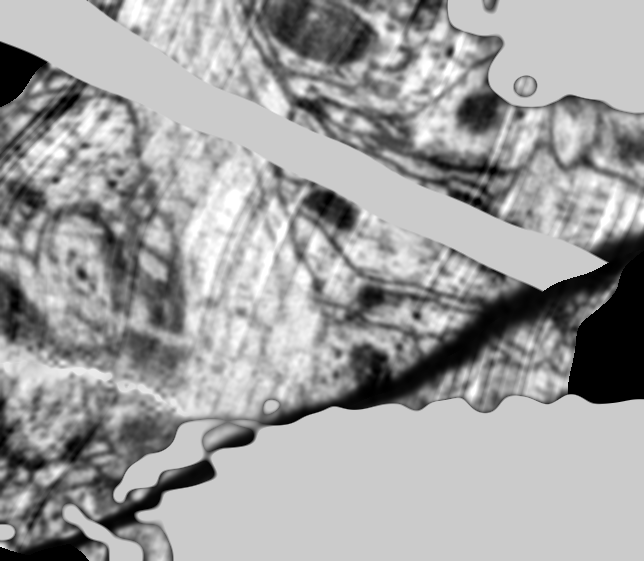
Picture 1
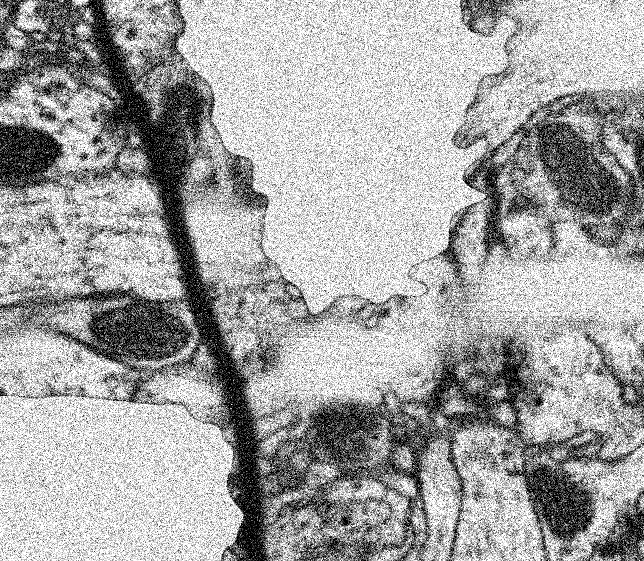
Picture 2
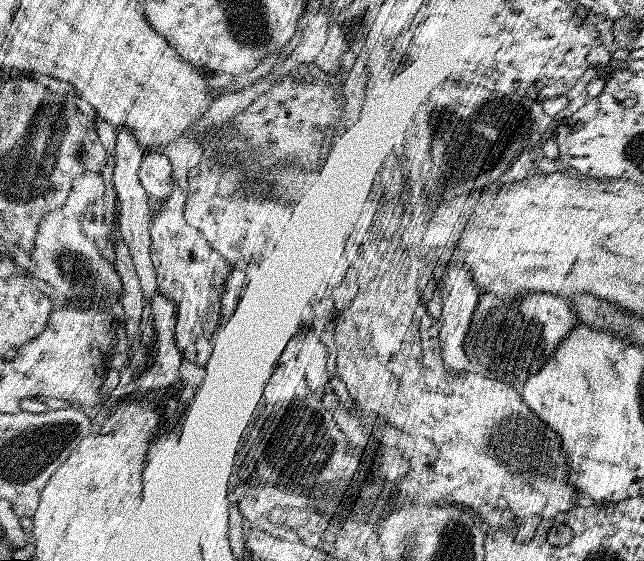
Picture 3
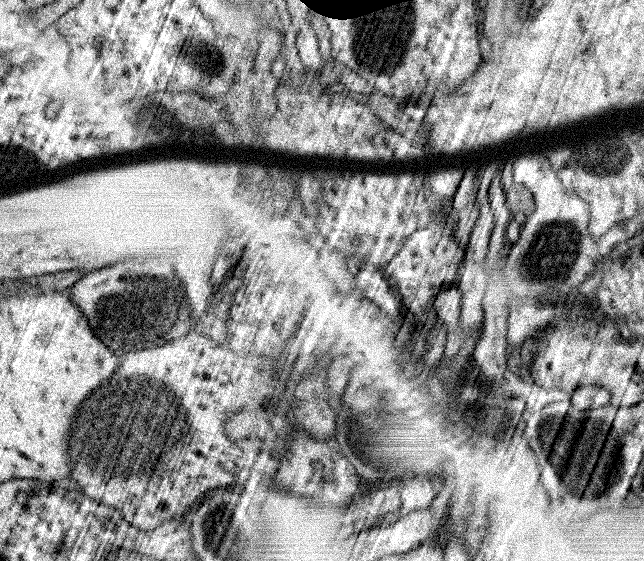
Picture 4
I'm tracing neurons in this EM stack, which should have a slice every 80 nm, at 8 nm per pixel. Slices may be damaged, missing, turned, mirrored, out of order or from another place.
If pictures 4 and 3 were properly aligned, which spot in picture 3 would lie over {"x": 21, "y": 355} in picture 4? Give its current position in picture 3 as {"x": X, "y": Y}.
{"x": 612, "y": 387}

